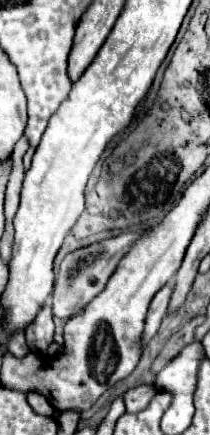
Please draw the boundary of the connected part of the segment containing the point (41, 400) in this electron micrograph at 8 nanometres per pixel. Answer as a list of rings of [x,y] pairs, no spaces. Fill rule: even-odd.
[[[28,393],[27,400],[30,408],[32,408],[36,414],[42,414],[42,416],[52,416],[52,414],[54,414],[52,406],[48,404],[48,400],[41,394]]]

